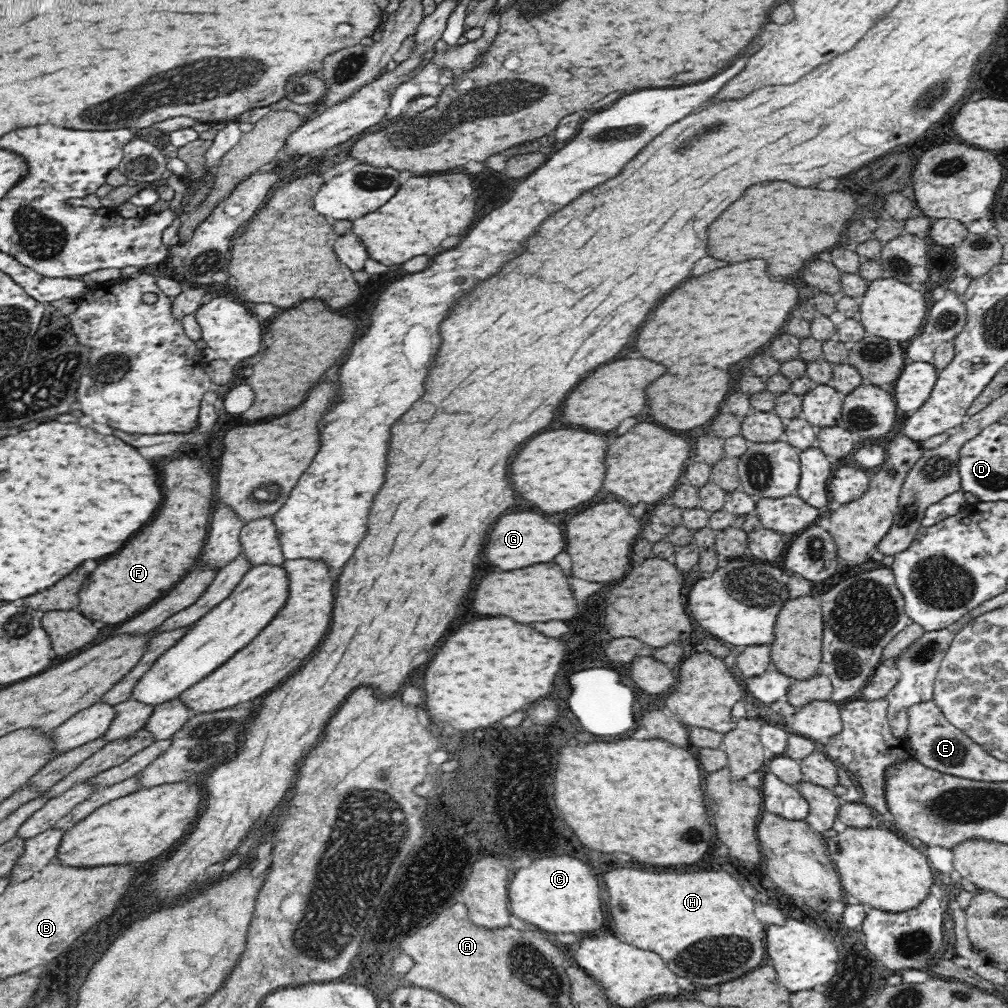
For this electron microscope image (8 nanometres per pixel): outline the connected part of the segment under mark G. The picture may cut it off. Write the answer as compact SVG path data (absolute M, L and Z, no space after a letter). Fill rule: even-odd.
M520 512L520 514L506 514L494 524L494 528L488 536L484 554L486 554L486 560L490 564L498 566L500 570L514 570L520 566L548 562L556 554L560 554L564 550L564 546L566 546L566 540L564 540L562 528L546 522L546 518L540 514Z

